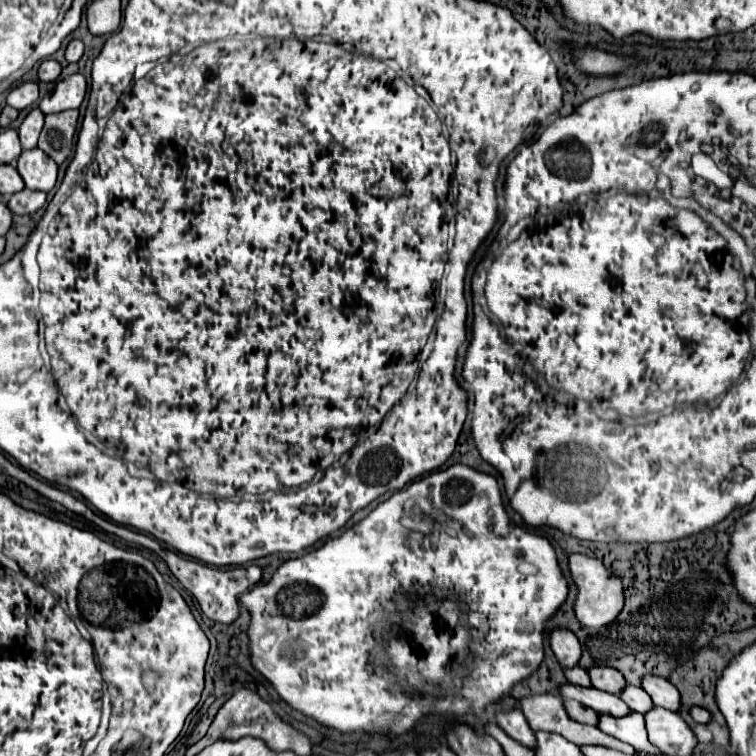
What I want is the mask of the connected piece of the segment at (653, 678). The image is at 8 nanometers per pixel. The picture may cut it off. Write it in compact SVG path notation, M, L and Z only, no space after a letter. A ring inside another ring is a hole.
M645 675L641 677L641 689L647 691L655 705L665 707L669 711L679 709L679 691L667 679L657 675Z

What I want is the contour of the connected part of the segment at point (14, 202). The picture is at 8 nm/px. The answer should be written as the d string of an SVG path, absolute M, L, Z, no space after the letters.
M23 189L9 197L7 207L17 215L29 215L29 213L35 213L37 209L41 209L45 205L45 199L47 199L47 193L43 193L43 191Z

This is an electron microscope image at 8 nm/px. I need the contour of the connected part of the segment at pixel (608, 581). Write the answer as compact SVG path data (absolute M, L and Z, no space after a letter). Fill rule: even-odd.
M569 555L569 573L577 587L577 597L573 603L575 617L585 627L603 627L609 625L617 613L623 609L623 585L609 569L603 567L599 559L585 557L585 555Z

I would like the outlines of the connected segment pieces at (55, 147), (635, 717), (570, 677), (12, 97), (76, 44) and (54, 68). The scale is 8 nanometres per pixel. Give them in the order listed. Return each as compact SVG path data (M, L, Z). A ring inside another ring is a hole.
M77 109L45 115L45 127L39 137L39 147L59 165L71 153L75 129L77 129L77 119L79 119Z
M599 713L599 723L597 727L607 733L613 735L629 745L633 745L635 749L647 751L647 753L661 753L659 749L653 749L653 745L647 739L645 733L645 719L641 713L627 713L625 717L611 717L607 713Z
M575 665L575 667L571 667L571 669L563 669L563 673L565 673L567 681L571 681L571 683L575 683L575 685L583 685L583 687L589 687L589 685L591 685L587 671L585 671L583 667L579 667L579 665Z
M23 81L19 83L17 87L13 87L7 95L7 105L15 107L15 109L25 109L25 107L31 107L39 97L39 89L37 89L37 83L35 81Z
M79 39L69 41L69 45L65 49L65 59L69 63L77 63L81 59L81 55L83 55L83 41L79 41Z
M45 59L39 65L37 77L39 77L39 81L55 81L59 77L59 73L61 73L61 65L55 59Z

